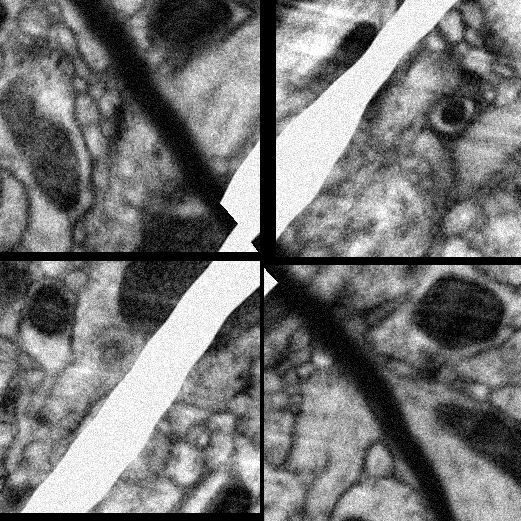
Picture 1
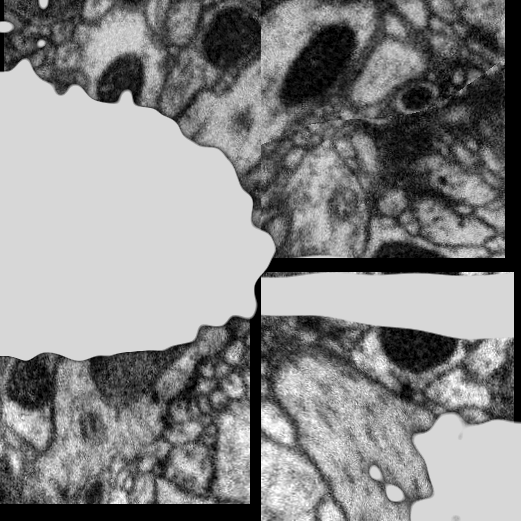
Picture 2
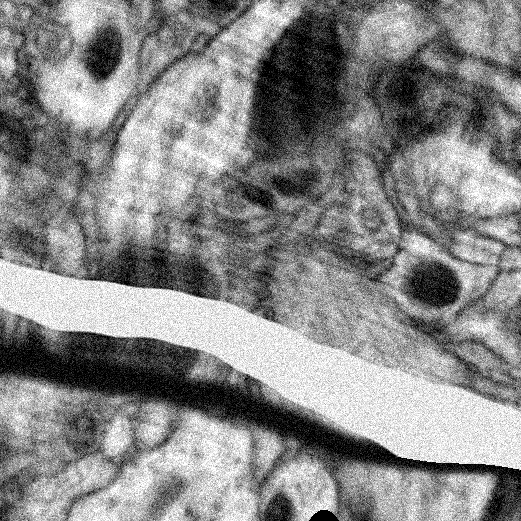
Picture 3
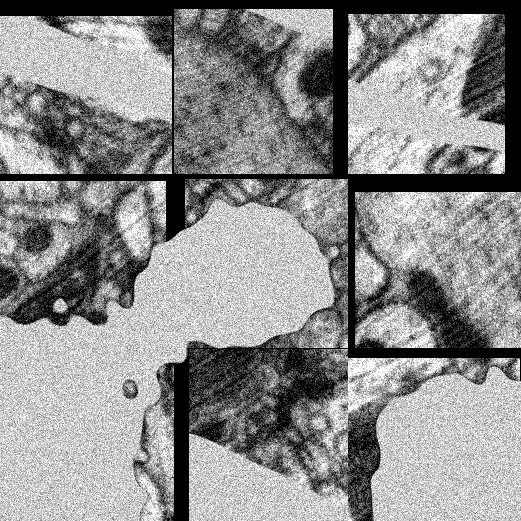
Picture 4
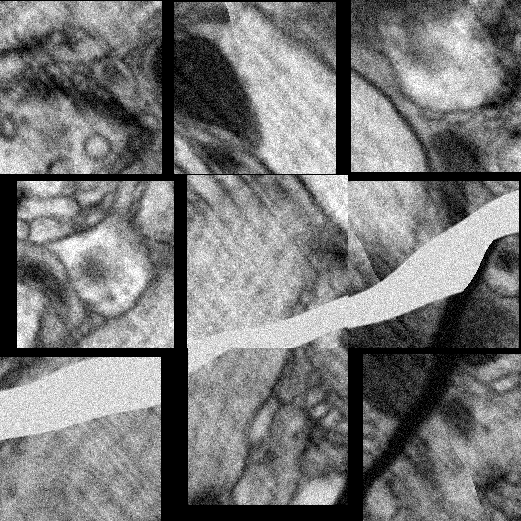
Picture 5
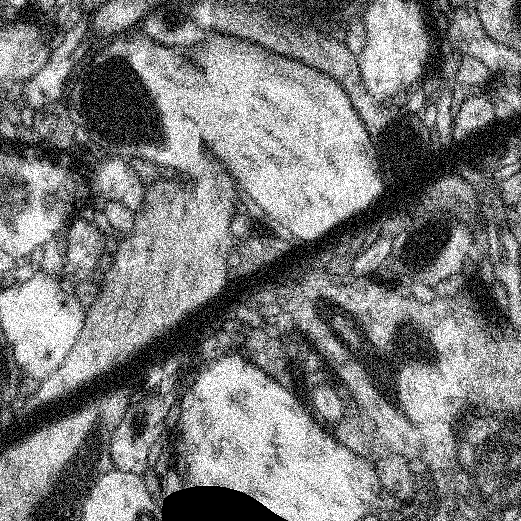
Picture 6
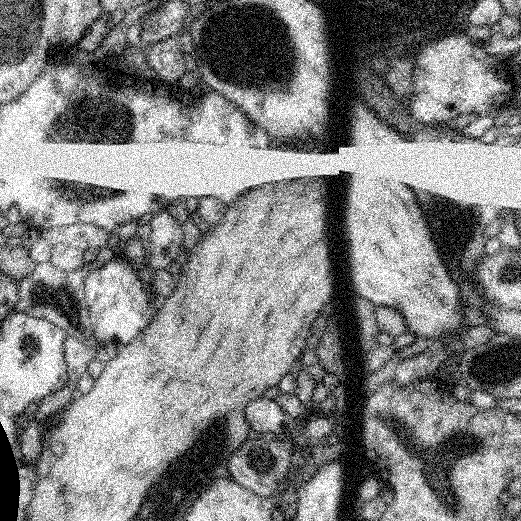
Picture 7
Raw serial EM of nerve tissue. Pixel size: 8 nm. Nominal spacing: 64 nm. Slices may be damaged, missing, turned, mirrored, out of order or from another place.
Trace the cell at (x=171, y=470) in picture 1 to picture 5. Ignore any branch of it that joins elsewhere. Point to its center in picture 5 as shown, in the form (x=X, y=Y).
(x=378, y=502)

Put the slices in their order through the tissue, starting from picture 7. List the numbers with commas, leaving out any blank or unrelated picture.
7, 6, 5, 4, 3, 2, 1

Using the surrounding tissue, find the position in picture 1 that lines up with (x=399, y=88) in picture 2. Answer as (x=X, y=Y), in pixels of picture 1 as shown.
(x=437, y=104)

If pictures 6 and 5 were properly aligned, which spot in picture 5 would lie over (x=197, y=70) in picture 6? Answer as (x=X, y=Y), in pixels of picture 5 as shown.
(x=273, y=34)

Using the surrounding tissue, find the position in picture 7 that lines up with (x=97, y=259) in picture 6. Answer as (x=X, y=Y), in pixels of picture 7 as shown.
(x=184, y=252)

